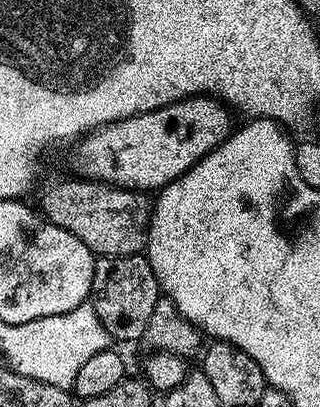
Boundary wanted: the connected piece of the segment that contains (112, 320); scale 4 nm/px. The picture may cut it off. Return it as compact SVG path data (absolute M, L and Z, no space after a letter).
M148 255L102 256L93 265L91 303L99 322L114 340L140 341L147 330L147 321L159 298L157 279L149 265Z

